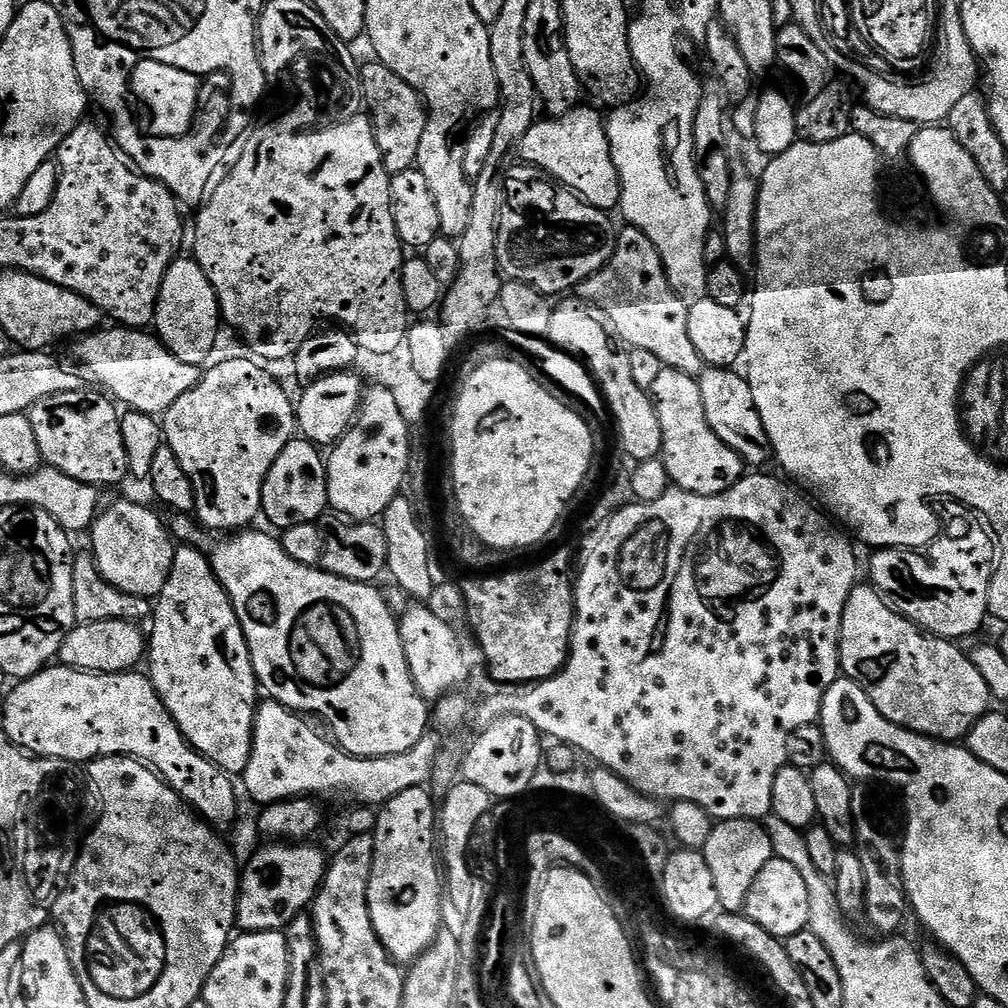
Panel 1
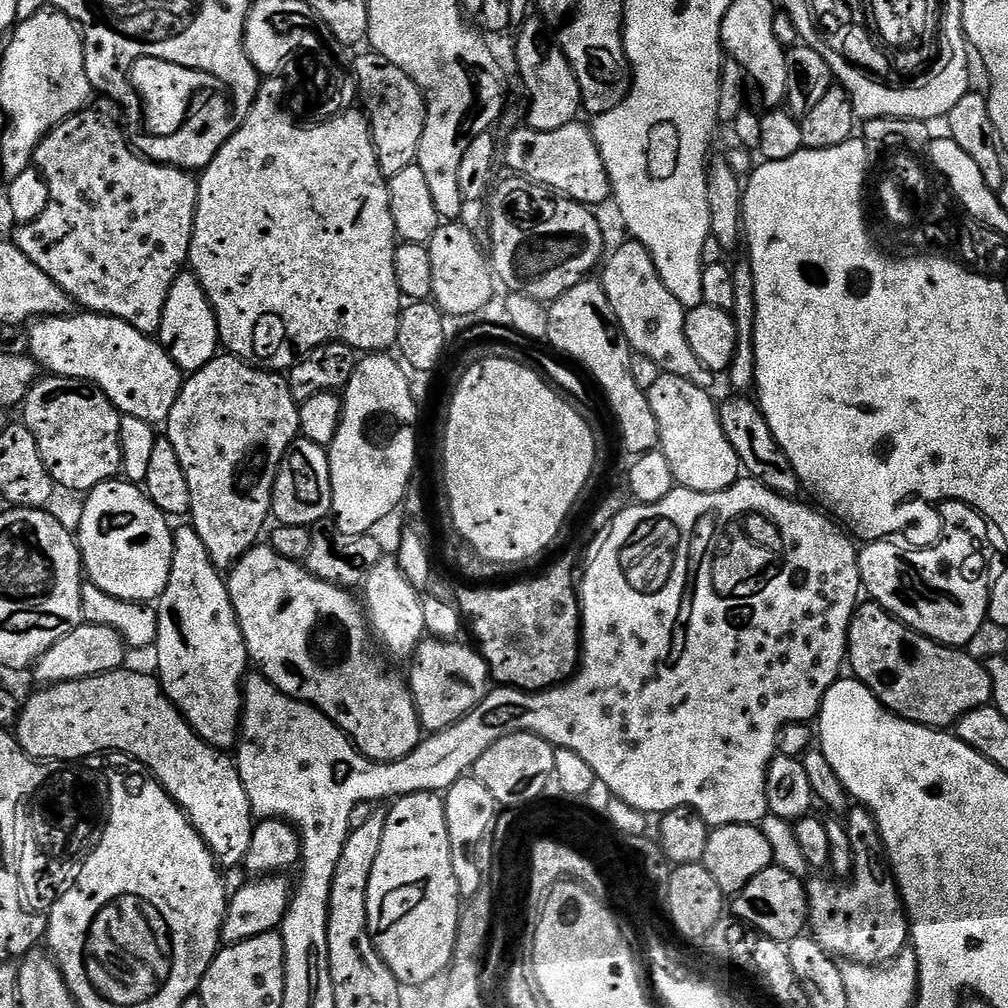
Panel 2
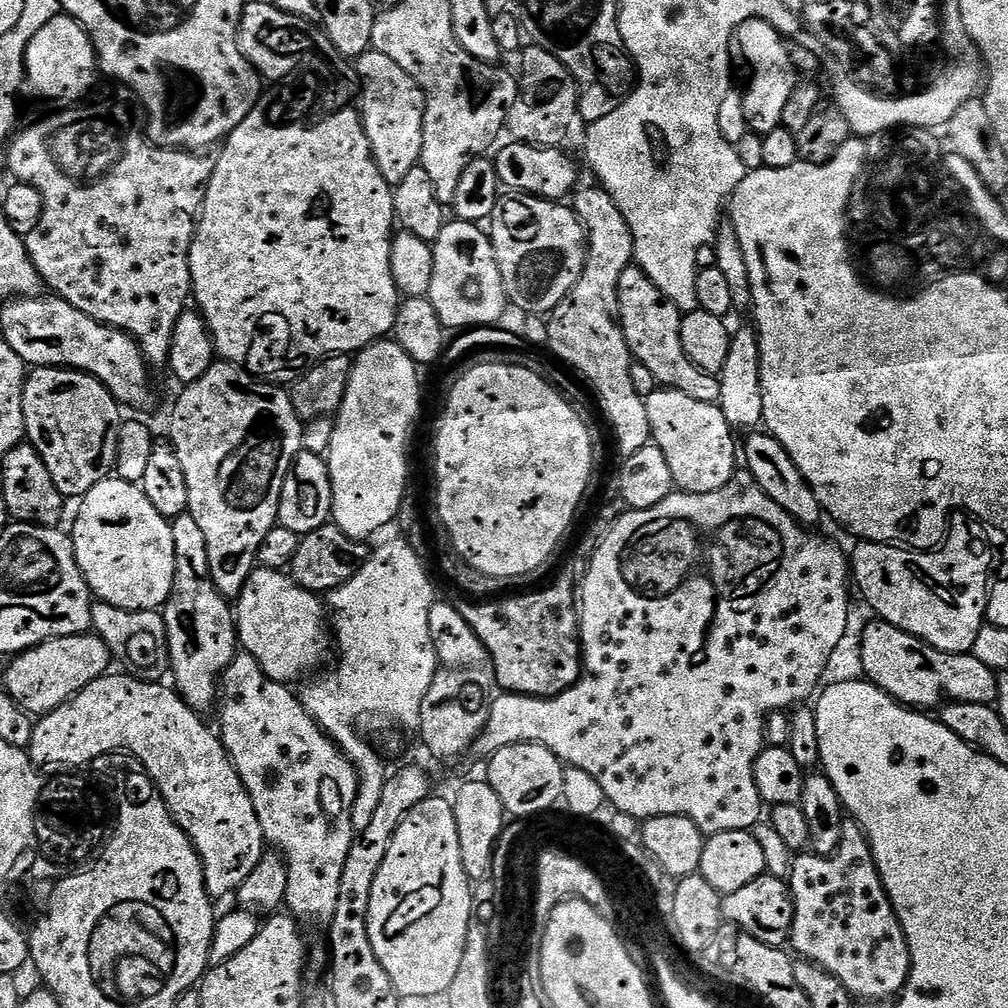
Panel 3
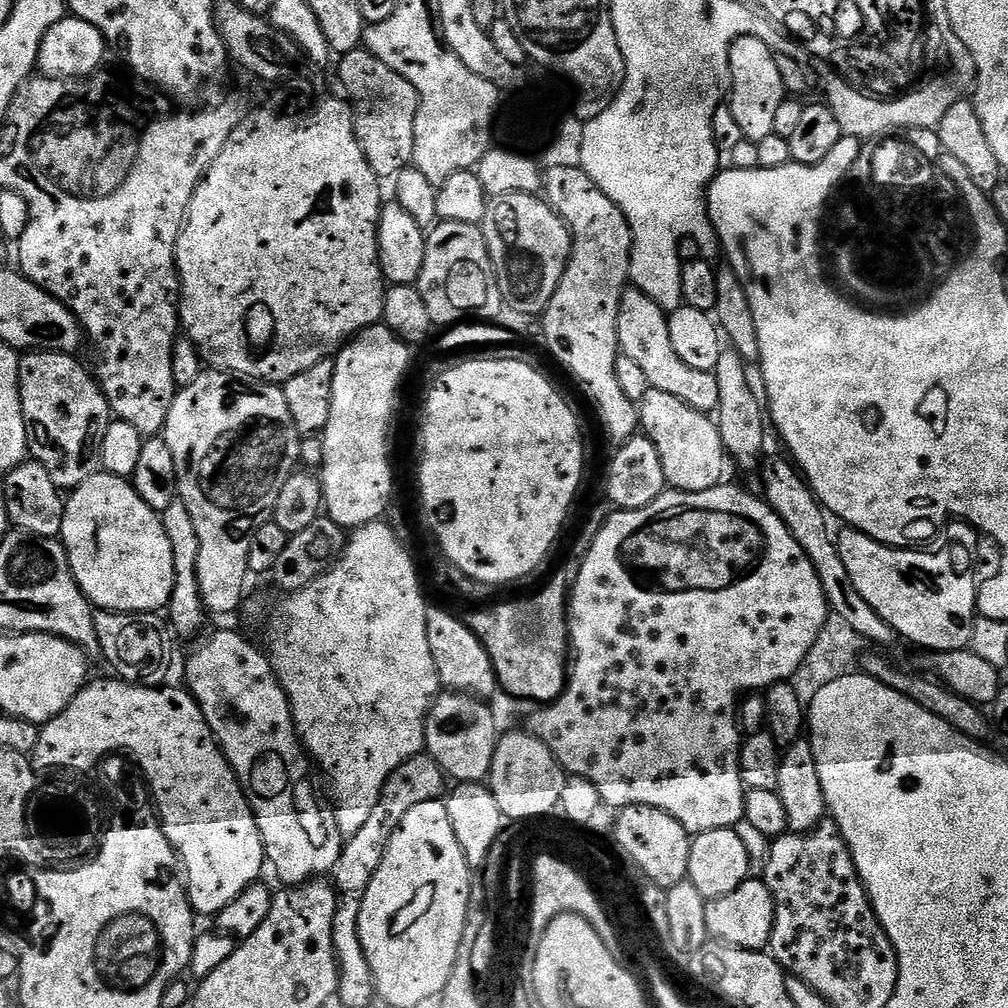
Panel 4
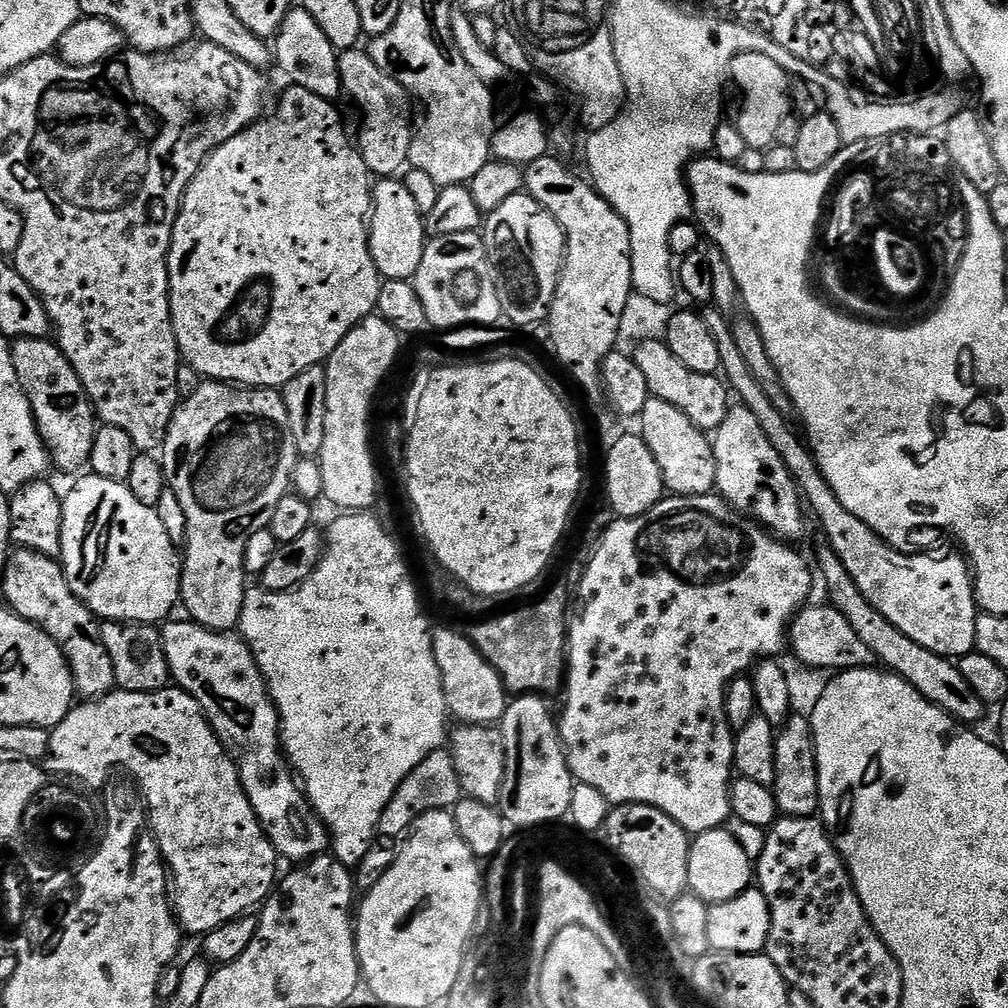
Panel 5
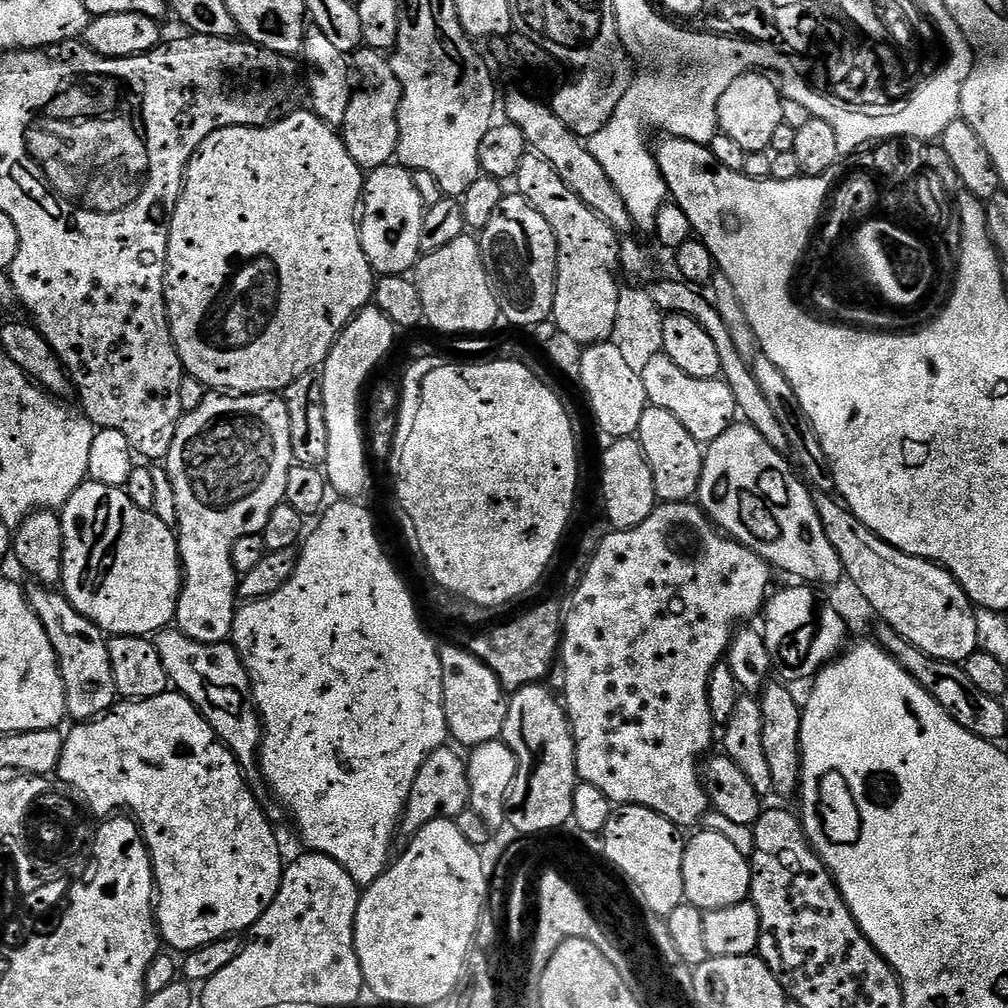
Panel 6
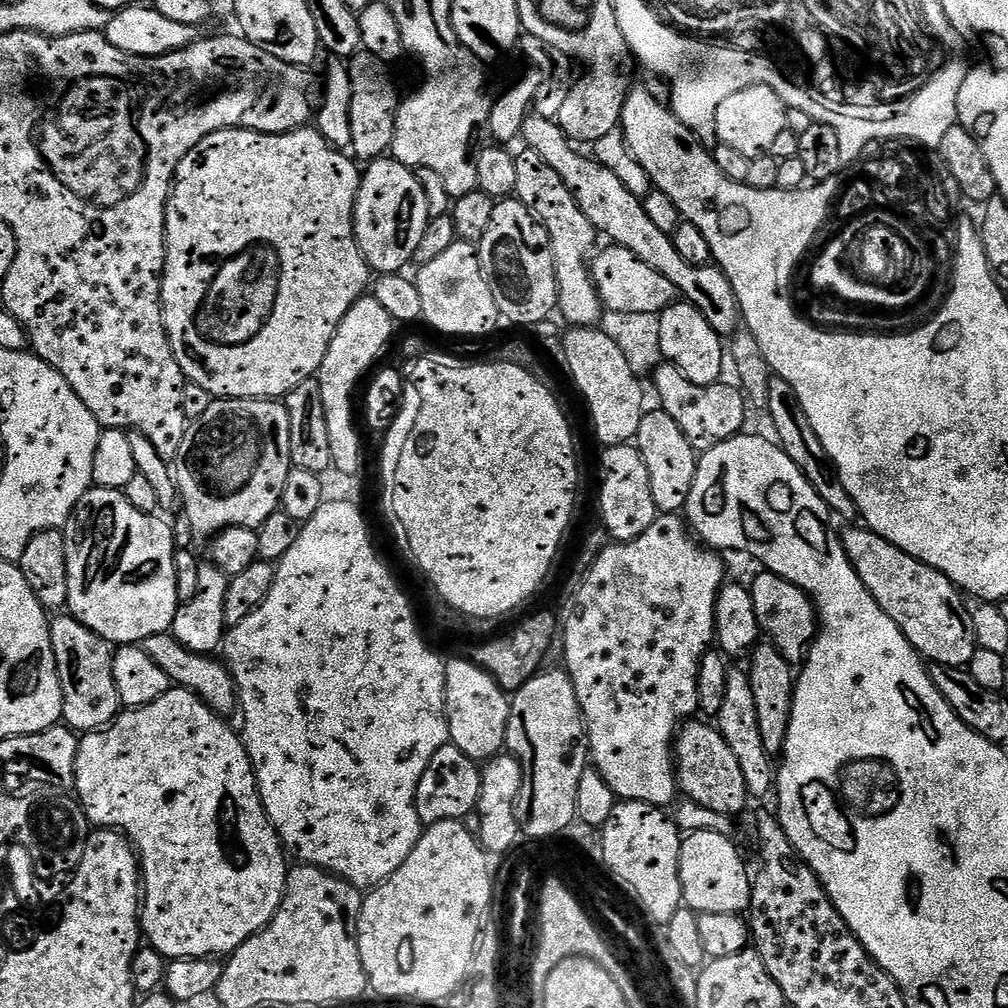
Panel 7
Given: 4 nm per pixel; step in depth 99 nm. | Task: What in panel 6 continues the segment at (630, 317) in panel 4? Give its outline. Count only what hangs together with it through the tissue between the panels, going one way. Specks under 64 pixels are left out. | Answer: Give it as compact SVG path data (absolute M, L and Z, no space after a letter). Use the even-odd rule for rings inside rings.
M663 354L651 357L646 368L640 372L640 377L642 386L646 386L649 405L670 410L670 414L674 414L674 418L678 418L678 422L686 426L690 438L697 440L701 446L707 446L722 438L722 434L726 434L726 430L730 430L737 423L738 409L734 402L734 390L730 390L723 378L690 378L686 370L678 370L678 366L674 366L674 362L670 362L670 358Z

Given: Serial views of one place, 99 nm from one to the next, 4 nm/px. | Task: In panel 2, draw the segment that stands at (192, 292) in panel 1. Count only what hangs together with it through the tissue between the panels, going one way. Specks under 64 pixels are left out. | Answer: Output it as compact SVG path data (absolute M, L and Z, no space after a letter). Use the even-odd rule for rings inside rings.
M181 274L172 283L172 289L166 298L166 306L162 310L158 339L184 374L197 372L199 368L206 366L217 356L221 342L216 315L212 309L212 303L206 298L195 276Z

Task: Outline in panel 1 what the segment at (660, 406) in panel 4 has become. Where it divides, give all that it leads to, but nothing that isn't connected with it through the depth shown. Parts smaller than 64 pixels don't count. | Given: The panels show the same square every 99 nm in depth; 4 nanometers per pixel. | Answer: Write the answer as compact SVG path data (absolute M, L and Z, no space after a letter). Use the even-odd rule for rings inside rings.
M664 367L662 374L658 374L650 395L652 404L656 407L658 422L662 426L662 459L669 481L679 491L699 496L722 494L745 476L744 461L722 442L722 438L718 438L718 434L714 434L714 430L710 430L706 414L700 405L700 391L693 377Z

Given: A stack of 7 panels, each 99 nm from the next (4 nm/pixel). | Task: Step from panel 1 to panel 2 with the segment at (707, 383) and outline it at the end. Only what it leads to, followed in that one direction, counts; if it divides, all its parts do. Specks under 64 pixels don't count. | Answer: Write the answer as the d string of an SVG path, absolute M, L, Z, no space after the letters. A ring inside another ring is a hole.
M728 400L719 405L720 425L730 442L734 446L734 454L738 454L741 469L751 479L765 484L770 490L774 490L780 496L795 497L796 491L801 491L800 479L786 454L778 446L766 418L760 412L759 403L748 400Z

